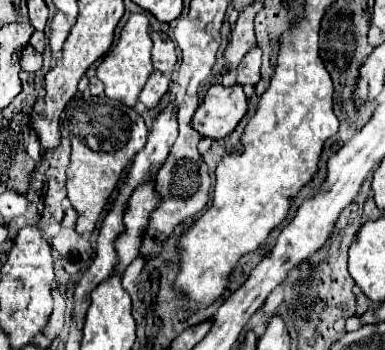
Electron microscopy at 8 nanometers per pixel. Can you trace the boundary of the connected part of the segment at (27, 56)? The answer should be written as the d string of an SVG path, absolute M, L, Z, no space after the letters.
M27 44L21 52L21 68L27 72L35 72L41 68L41 54L31 44Z

